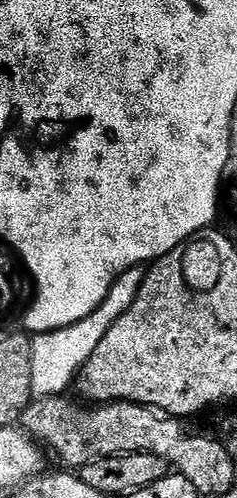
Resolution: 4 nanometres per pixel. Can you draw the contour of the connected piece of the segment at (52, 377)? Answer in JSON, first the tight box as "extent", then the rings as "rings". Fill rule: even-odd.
{"extent":[30,268,145,398],"rings":[[[141,268],[128,269],[126,272],[117,277],[112,285],[107,297],[103,303],[95,309],[86,319],[82,319],[78,323],[74,323],[65,329],[58,329],[54,333],[44,333],[43,337],[33,340],[30,345],[30,383],[32,384],[32,392],[37,398],[45,397],[60,397],[63,394],[63,389],[72,389],[74,382],[79,374],[80,369],[90,359],[90,355],[94,355],[94,348],[98,347],[102,339],[105,338],[106,332],[110,331],[110,327],[133,305],[137,291],[144,282],[145,272]]]}

